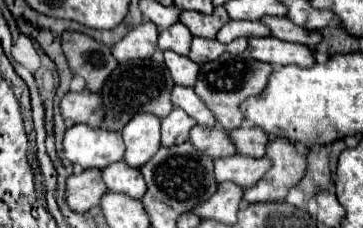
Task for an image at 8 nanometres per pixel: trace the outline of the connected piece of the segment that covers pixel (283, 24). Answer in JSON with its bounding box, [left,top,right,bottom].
[261,16,321,48]

